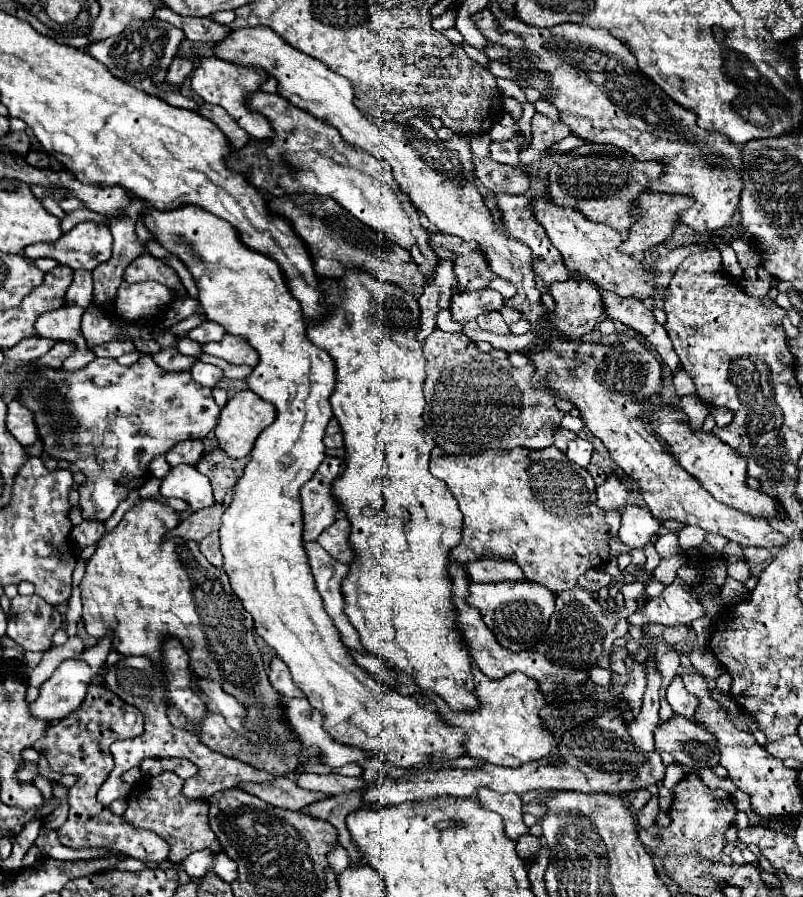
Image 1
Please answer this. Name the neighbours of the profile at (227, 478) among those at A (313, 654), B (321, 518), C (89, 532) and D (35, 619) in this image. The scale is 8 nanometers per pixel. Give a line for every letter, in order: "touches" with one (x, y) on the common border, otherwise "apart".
A: touches (242, 473)
B: apart
C: apart
D: apart

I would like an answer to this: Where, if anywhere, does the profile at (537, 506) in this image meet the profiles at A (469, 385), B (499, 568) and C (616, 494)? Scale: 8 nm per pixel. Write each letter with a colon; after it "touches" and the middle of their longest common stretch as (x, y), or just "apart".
A: touches (499, 449)
B: touches (499, 558)
C: touches (596, 501)

